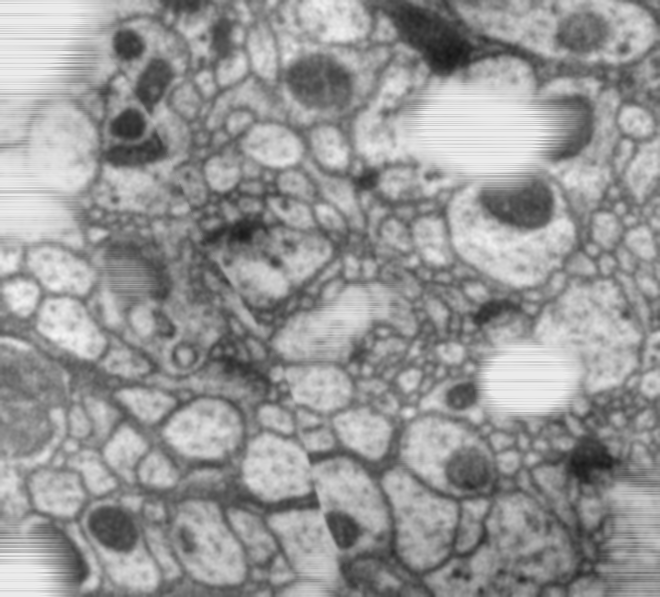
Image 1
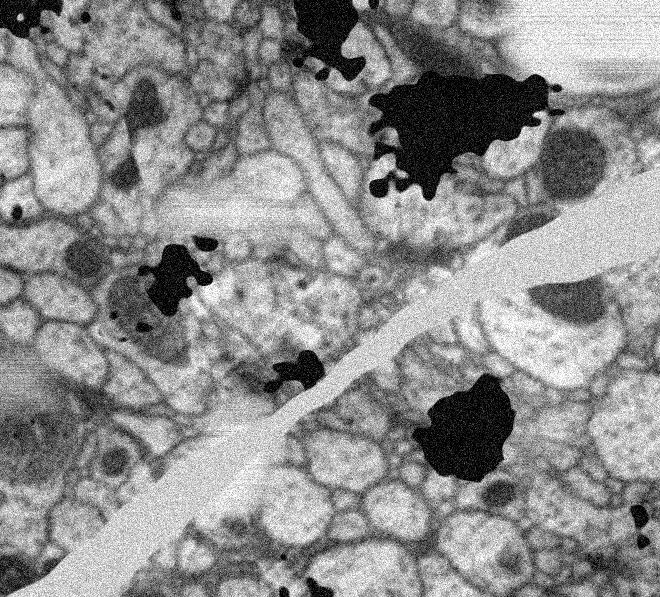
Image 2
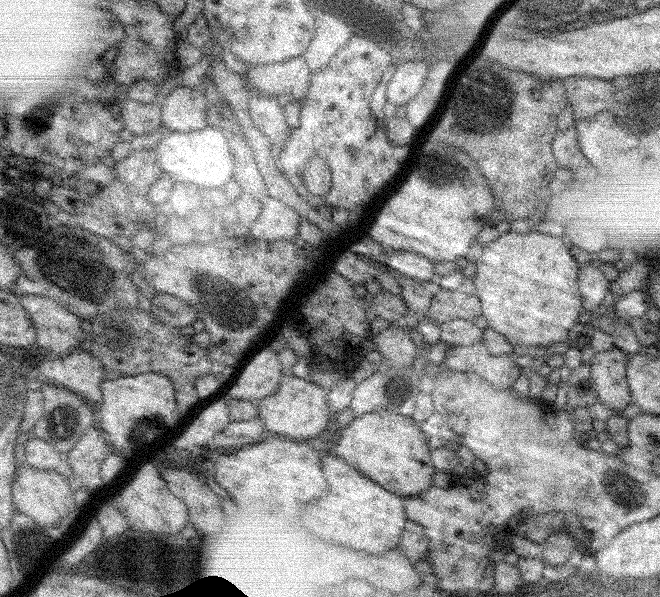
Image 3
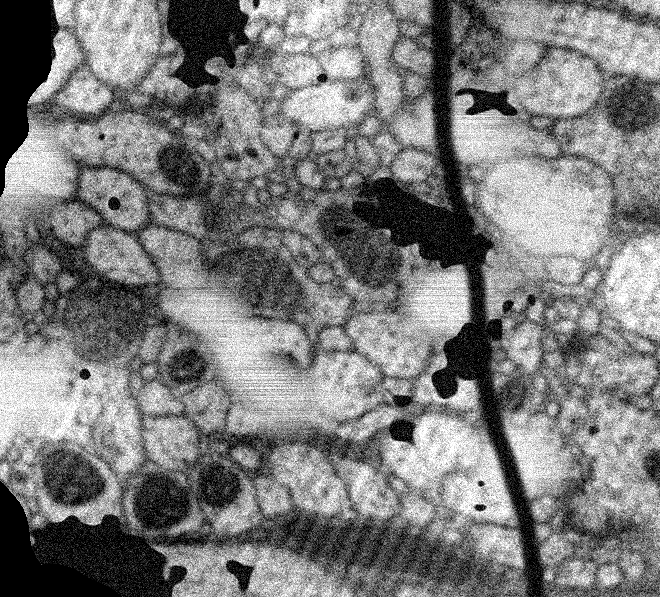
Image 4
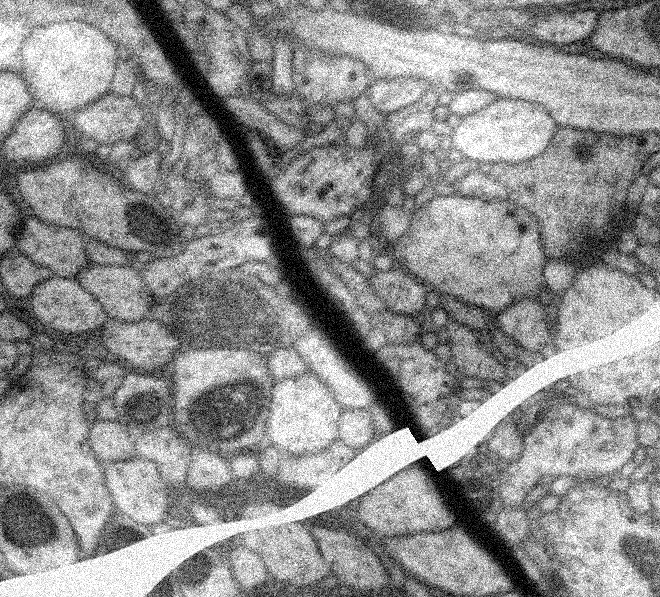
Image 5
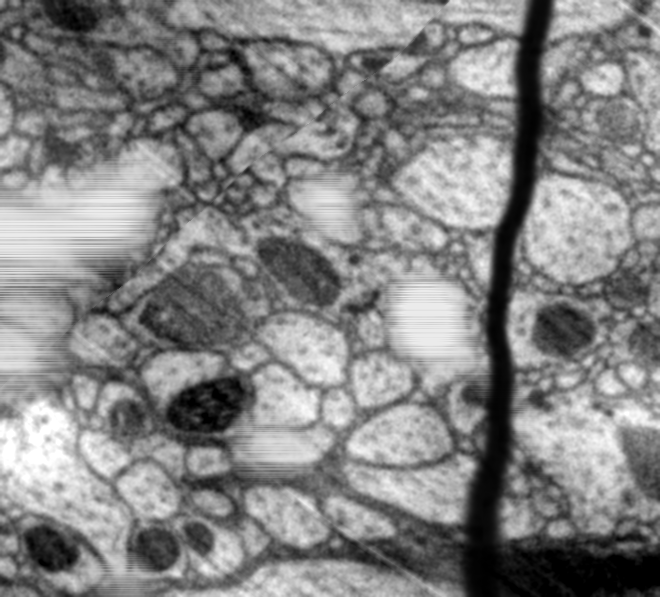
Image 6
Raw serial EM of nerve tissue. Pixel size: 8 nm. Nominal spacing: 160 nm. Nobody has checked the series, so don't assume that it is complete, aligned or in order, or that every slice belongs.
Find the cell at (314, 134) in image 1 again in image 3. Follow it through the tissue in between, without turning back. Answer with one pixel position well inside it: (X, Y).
(266, 114)

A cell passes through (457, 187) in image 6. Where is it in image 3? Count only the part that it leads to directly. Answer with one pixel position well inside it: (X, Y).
(434, 200)

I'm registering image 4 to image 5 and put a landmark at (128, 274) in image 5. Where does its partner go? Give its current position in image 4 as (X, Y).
(171, 228)

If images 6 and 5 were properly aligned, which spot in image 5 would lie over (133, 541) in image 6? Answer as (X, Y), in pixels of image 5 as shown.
(113, 541)

